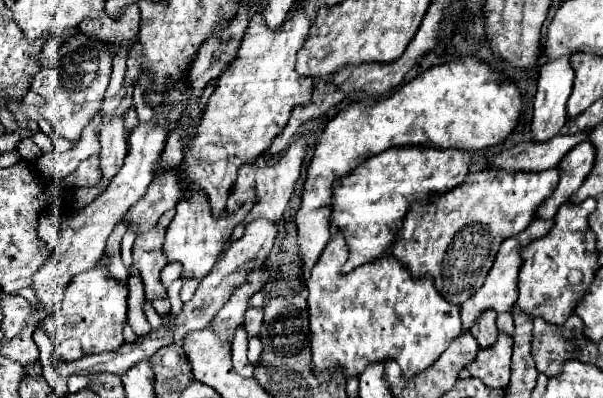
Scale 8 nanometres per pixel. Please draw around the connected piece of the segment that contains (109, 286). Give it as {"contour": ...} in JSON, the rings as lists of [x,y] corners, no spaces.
{"contour":[[[98,262],[94,268],[86,270],[70,286],[66,286],[64,304],[43,323],[44,331],[54,342],[76,338],[82,344],[84,354],[100,354],[106,350],[116,350],[124,344],[122,326],[126,320],[126,298],[128,286],[120,284],[110,276],[106,262]]]}

